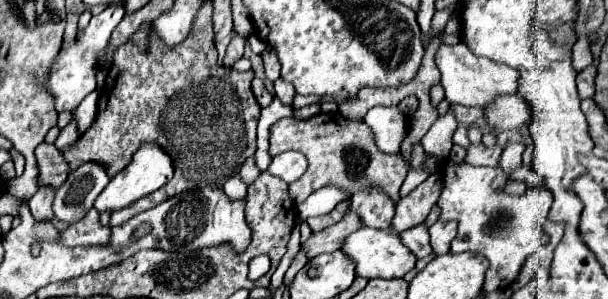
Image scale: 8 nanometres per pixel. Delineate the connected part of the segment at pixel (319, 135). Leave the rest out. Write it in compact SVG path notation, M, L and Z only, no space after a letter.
M340 112L318 114L308 120L282 118L270 128L268 154L276 156L286 150L298 150L308 158L306 174L294 184L290 184L290 196L296 204L306 200L318 188L332 184L340 184L340 188L348 188L348 192L352 194L358 192L360 188L376 184L384 188L384 192L388 190L392 200L398 202L398 190L406 178L404 158L378 150L370 128L362 120L348 120Z

